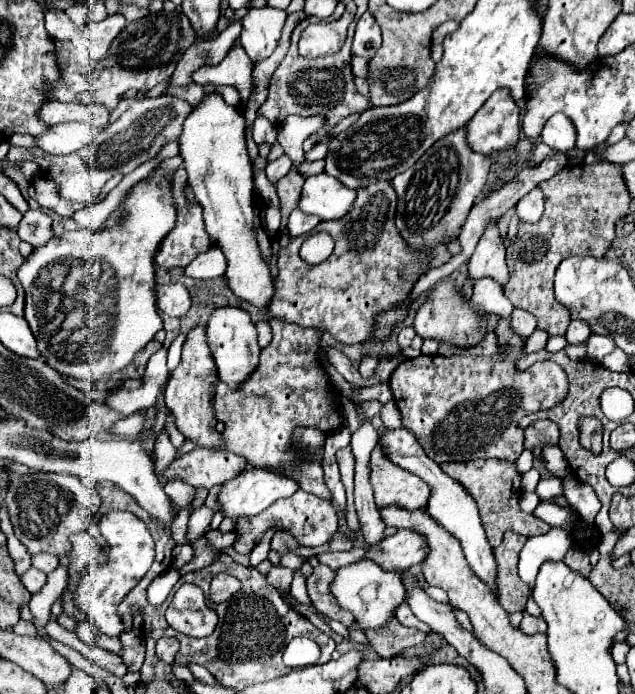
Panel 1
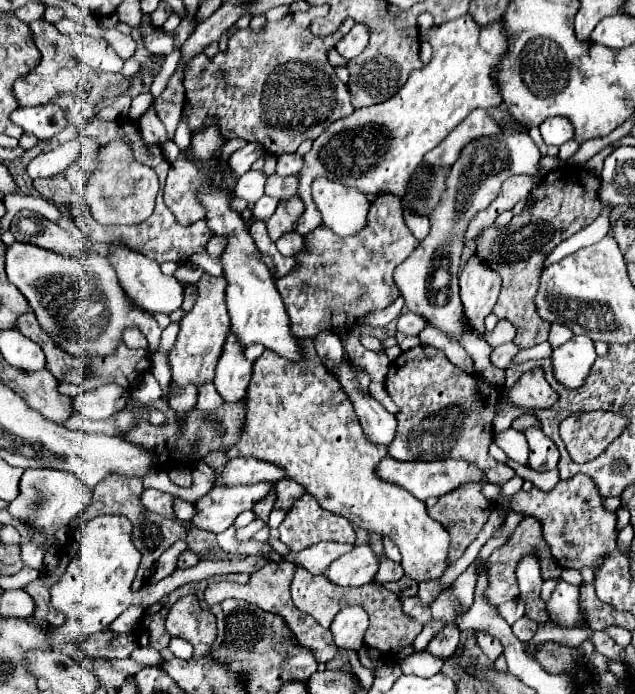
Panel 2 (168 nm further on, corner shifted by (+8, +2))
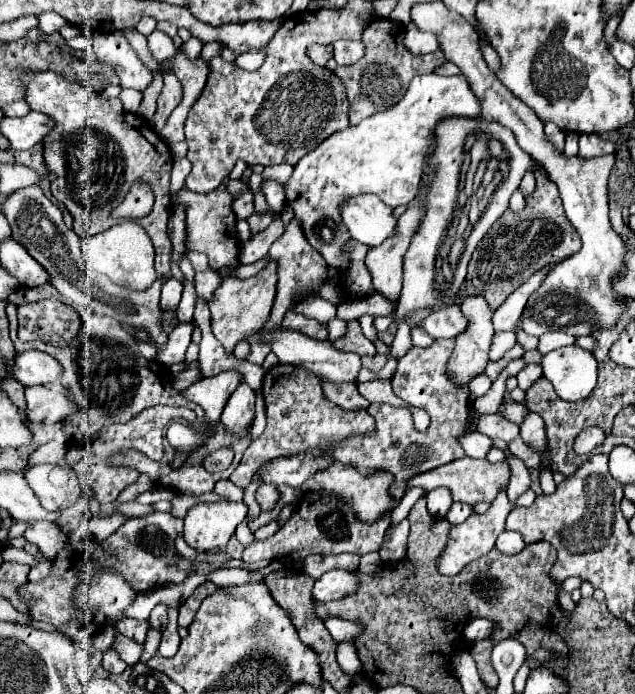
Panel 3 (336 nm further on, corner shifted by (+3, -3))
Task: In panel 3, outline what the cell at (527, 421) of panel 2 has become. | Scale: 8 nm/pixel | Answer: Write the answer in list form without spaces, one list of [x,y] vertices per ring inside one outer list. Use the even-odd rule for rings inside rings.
[[[505,394],[505,404],[507,404],[507,408],[505,408],[505,418],[509,420],[509,422],[513,422],[513,424],[517,424],[517,426],[521,426],[523,424],[523,420],[527,418],[527,414],[529,414],[529,410],[523,406],[523,404],[517,404],[517,402],[513,402],[511,398],[509,398],[509,394]]]

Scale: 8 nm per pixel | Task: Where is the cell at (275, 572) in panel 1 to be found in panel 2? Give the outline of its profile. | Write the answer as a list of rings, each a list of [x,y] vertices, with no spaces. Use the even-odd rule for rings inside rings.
[[[148,489],[144,491],[142,495],[142,503],[146,509],[154,511],[154,513],[160,513],[160,515],[170,515],[174,517],[174,511],[172,511],[172,495],[168,493],[162,493],[162,491],[156,491],[156,489]]]

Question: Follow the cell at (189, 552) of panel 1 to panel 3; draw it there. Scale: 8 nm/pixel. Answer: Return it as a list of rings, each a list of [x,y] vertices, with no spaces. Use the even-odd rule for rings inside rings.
[[[168,609],[168,624],[163,632],[163,638],[161,638],[161,646],[159,646],[159,656],[165,656],[165,658],[171,658],[175,656],[177,648],[179,648],[179,633],[177,630],[177,618],[178,610]]]

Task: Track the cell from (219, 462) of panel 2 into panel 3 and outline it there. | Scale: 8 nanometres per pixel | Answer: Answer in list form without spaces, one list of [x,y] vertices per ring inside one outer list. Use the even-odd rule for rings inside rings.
[[[274,484],[261,485],[256,491],[255,499],[262,511],[271,510],[279,500],[276,486]]]

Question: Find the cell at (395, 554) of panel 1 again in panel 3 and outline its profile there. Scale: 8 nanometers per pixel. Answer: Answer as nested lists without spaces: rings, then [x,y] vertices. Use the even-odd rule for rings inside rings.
[[[329,570],[313,586],[315,600],[337,600],[359,590],[359,578],[349,570]]]

